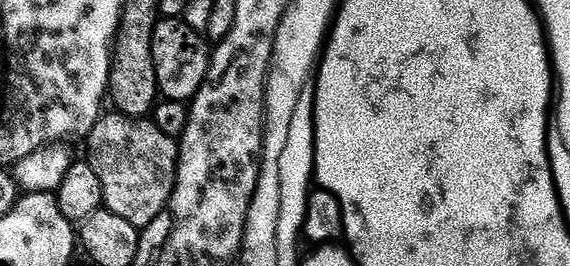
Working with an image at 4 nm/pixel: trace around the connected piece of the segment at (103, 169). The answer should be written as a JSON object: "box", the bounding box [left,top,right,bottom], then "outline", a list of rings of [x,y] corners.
{"box":[84,112,179,231],"outline":[[[107,112],[85,138],[84,145],[90,152],[90,166],[100,175],[105,208],[120,215],[120,219],[128,219],[140,231],[146,231],[161,213],[163,216],[167,212],[170,199],[175,196],[179,142],[160,131],[153,120]]]}

